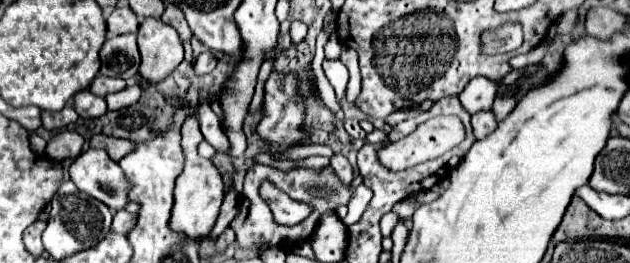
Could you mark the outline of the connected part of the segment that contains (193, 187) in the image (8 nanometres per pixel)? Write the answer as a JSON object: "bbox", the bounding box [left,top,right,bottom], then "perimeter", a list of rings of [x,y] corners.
{"bbox":[171,118,225,242],"perimeter":[[[187,118],[186,122],[181,127],[185,168],[175,182],[175,206],[173,206],[173,214],[171,214],[171,228],[181,230],[189,238],[195,238],[201,242],[207,238],[207,234],[215,226],[215,220],[219,216],[219,208],[221,208],[221,202],[225,196],[225,190],[223,190],[225,184],[223,184],[223,178],[221,178],[219,170],[215,168],[215,164],[197,154],[197,145],[204,139],[199,131],[199,121],[195,118]]]}

